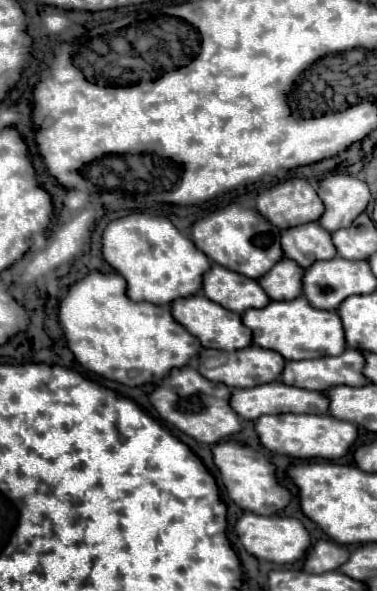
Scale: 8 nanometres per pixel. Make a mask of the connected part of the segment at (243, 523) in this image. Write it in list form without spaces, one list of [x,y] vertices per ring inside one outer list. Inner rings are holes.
[[[244,513],[236,521],[236,535],[250,555],[264,559],[264,561],[278,563],[278,565],[300,559],[310,545],[308,531],[294,517],[262,517],[262,515],[254,515],[254,513]]]

